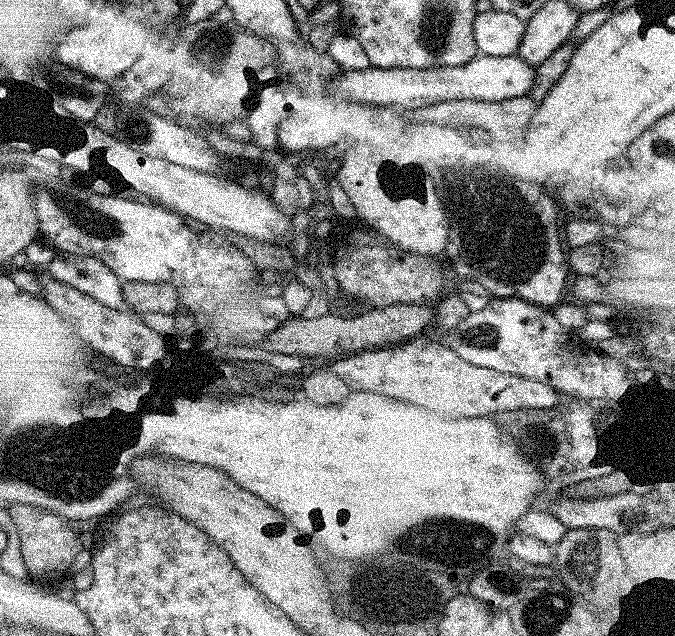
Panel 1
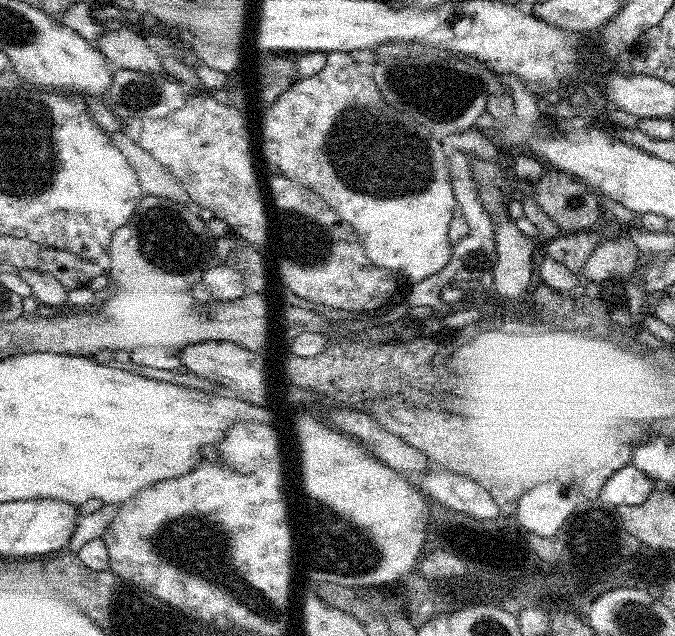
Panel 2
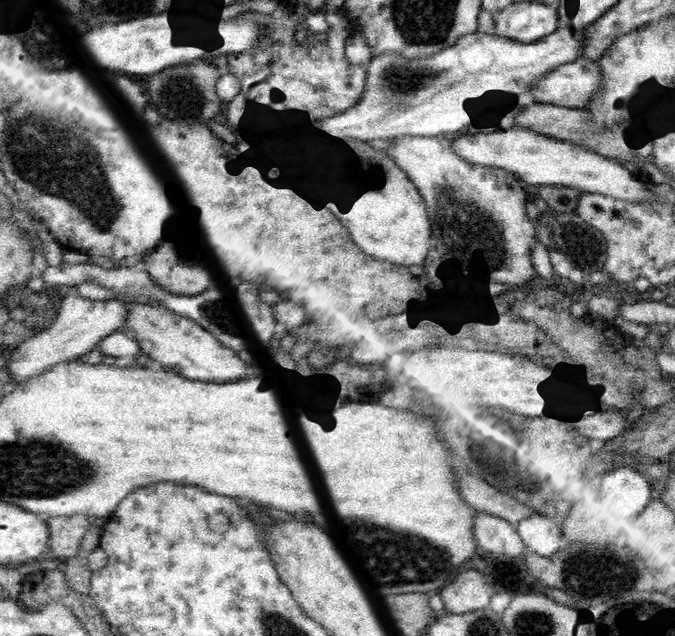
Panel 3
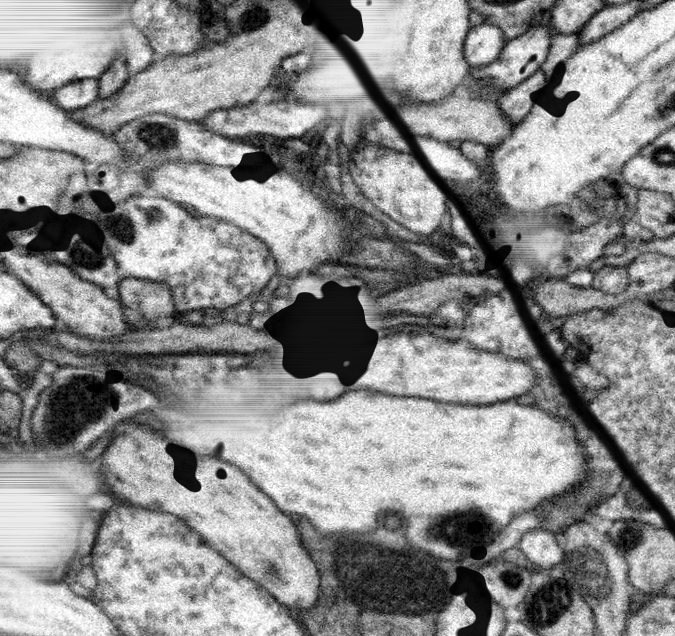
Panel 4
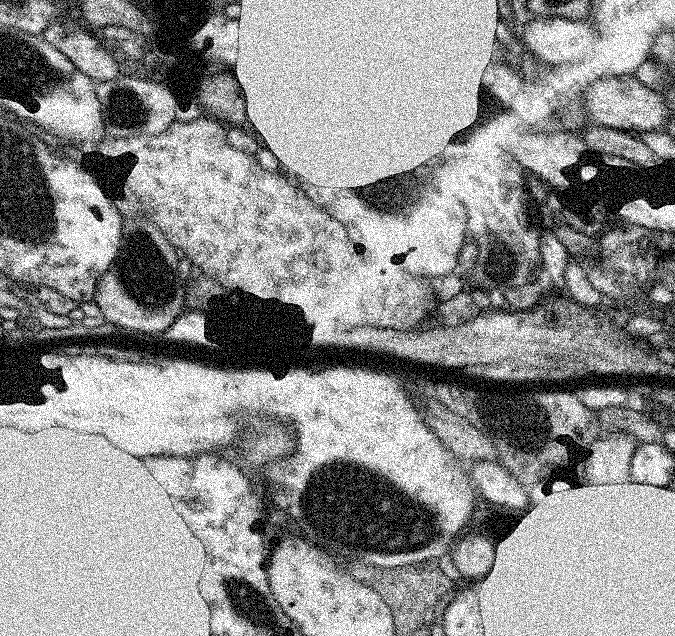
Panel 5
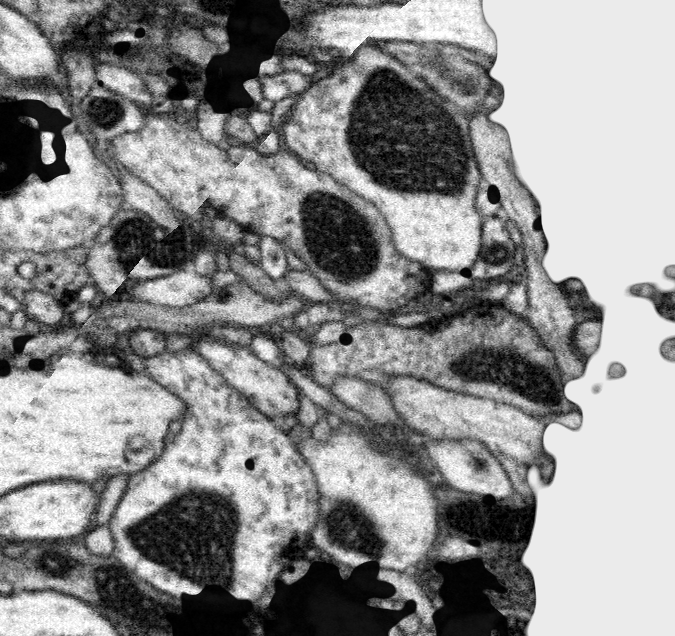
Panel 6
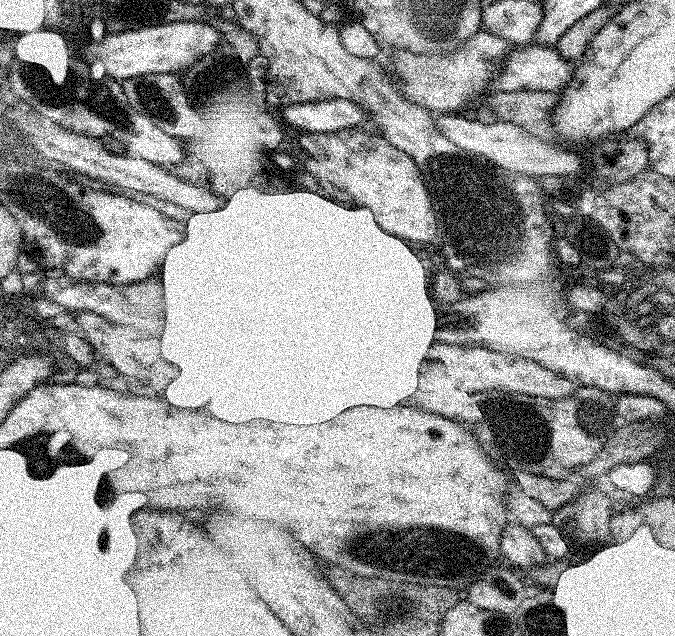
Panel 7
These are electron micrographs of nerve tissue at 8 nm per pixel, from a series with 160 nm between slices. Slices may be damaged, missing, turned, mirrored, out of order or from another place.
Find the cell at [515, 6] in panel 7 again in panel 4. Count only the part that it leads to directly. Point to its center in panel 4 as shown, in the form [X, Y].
[484, 45]

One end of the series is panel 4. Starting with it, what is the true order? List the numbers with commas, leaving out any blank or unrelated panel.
4, 1, 7, 3, 5, 2, 6

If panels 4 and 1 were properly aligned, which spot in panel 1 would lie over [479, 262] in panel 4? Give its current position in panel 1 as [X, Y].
[474, 274]

